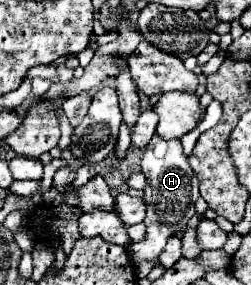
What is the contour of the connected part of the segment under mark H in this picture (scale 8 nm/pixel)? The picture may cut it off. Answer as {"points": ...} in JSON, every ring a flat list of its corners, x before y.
{"points":[[153,136,147,150,143,152,141,158,141,168,143,174,147,176,147,186,145,186,145,206,147,206,147,216,145,216,145,238,141,242,133,242,129,246,129,258,131,260,149,260,159,266,159,254,167,242,169,236,179,232,179,228,185,228,189,218,195,214,195,202,199,198,199,182,183,156,183,148,179,140,163,140,159,136]]}

